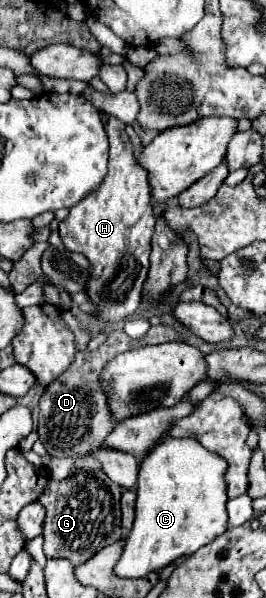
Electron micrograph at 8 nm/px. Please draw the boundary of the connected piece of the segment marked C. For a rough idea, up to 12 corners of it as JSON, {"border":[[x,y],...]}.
{"border":[[170,438],[138,472],[118,578],[226,532],[218,454]]}

